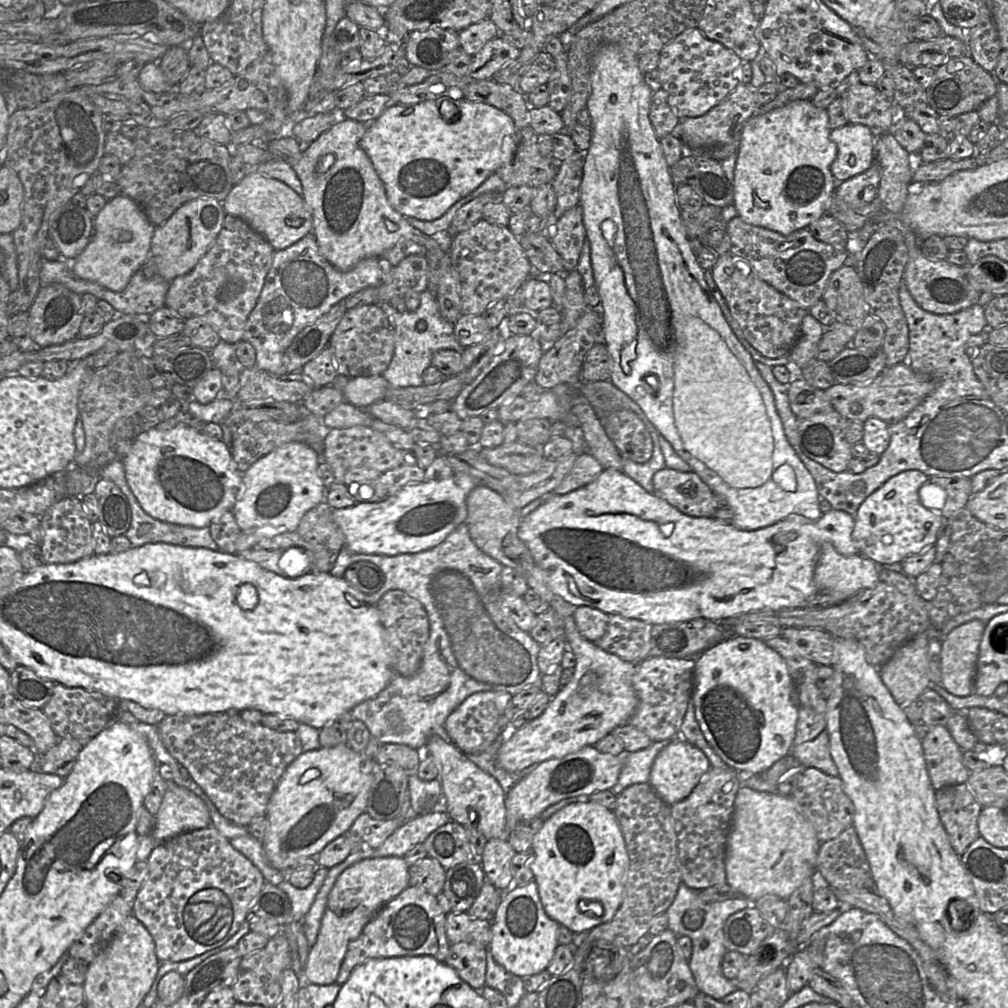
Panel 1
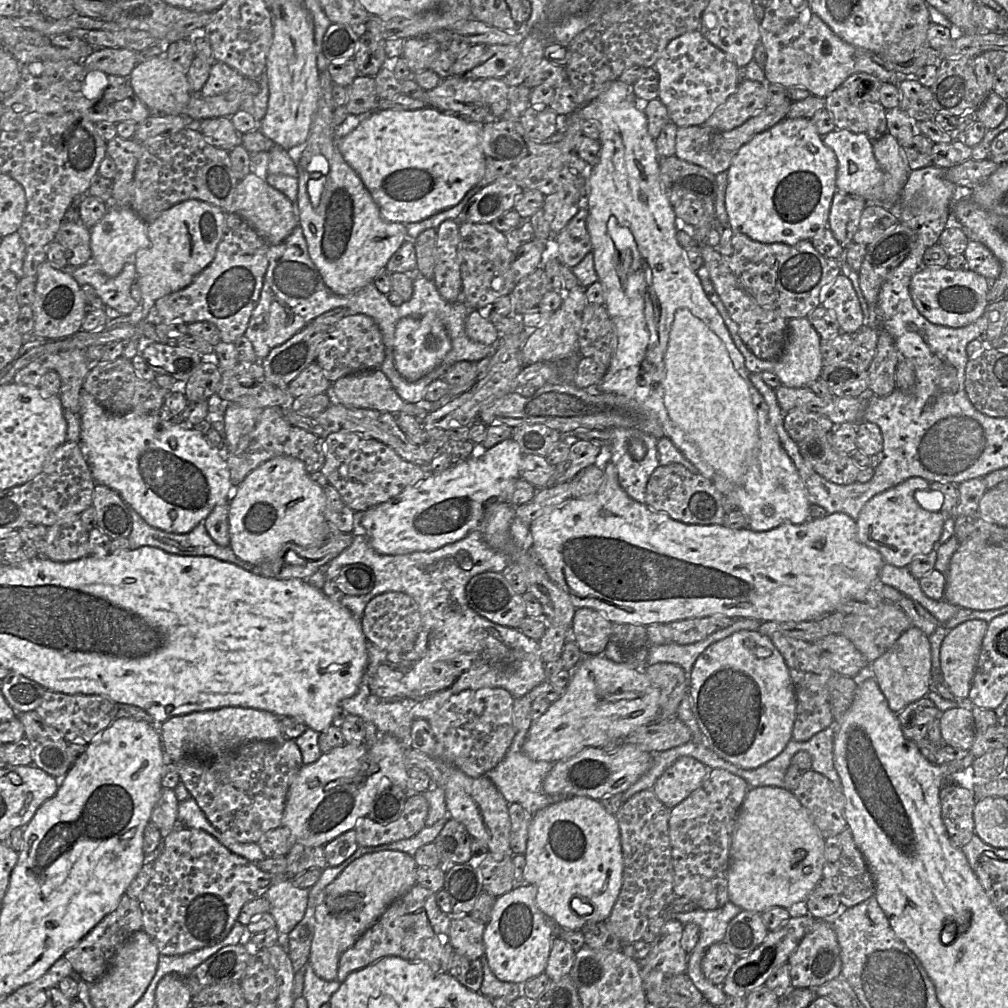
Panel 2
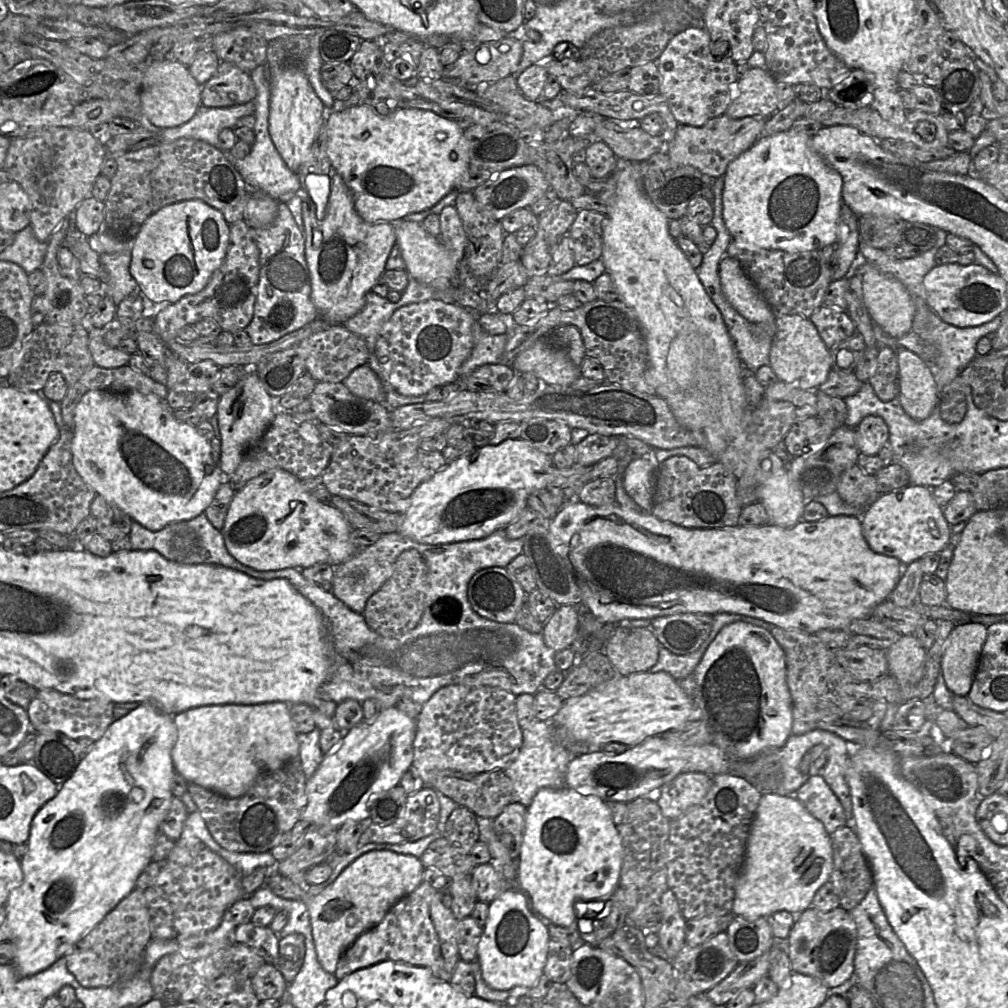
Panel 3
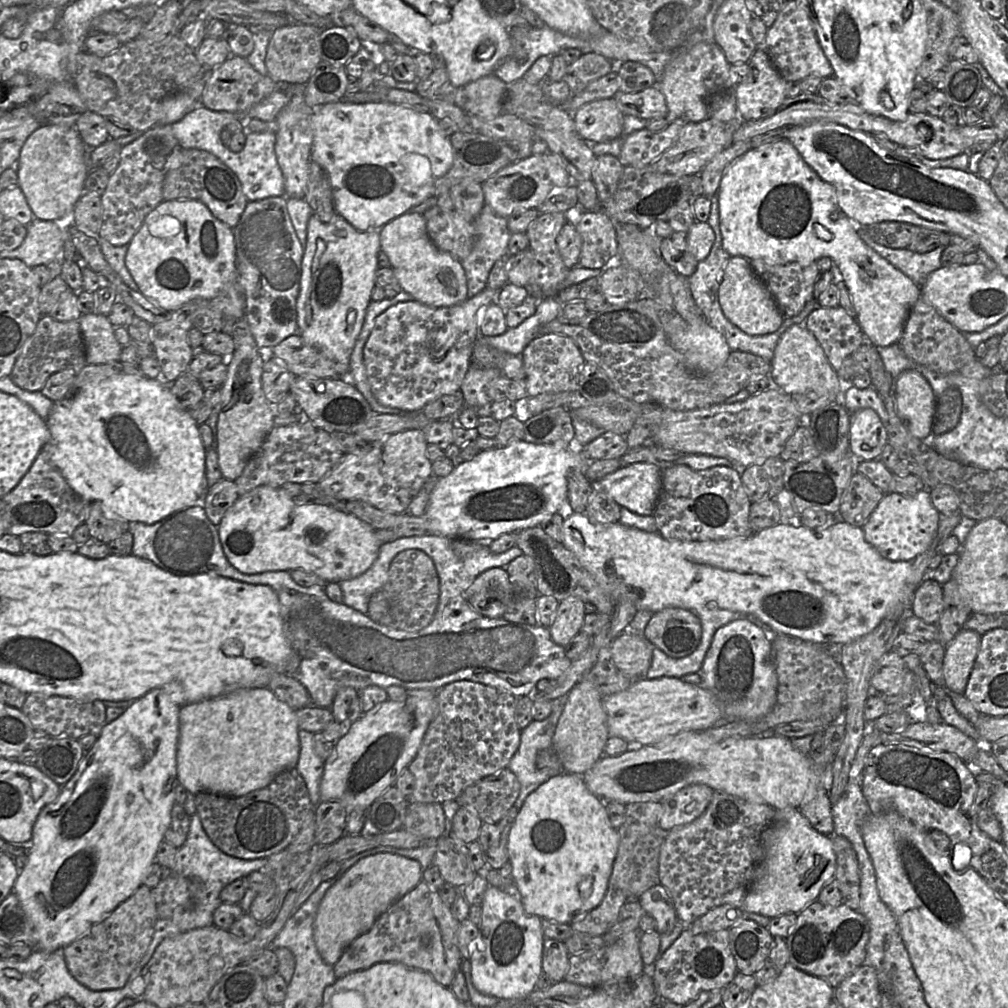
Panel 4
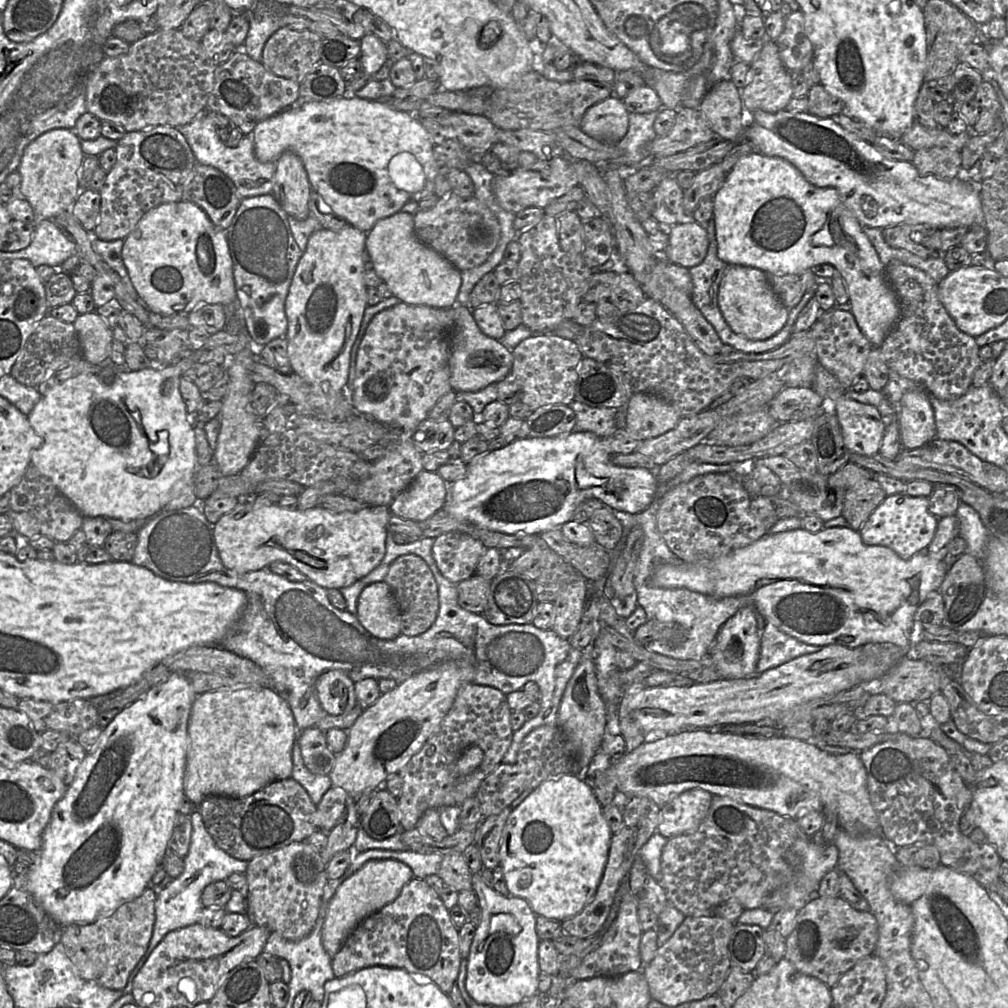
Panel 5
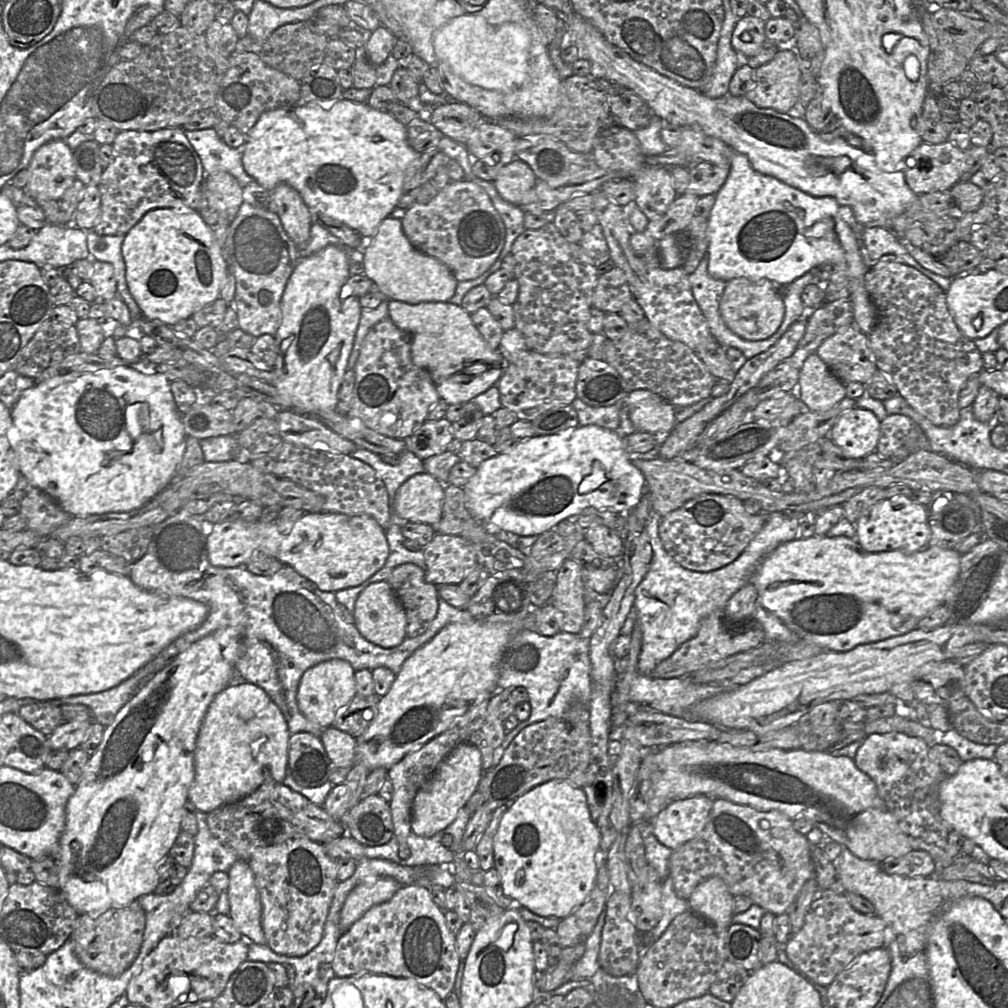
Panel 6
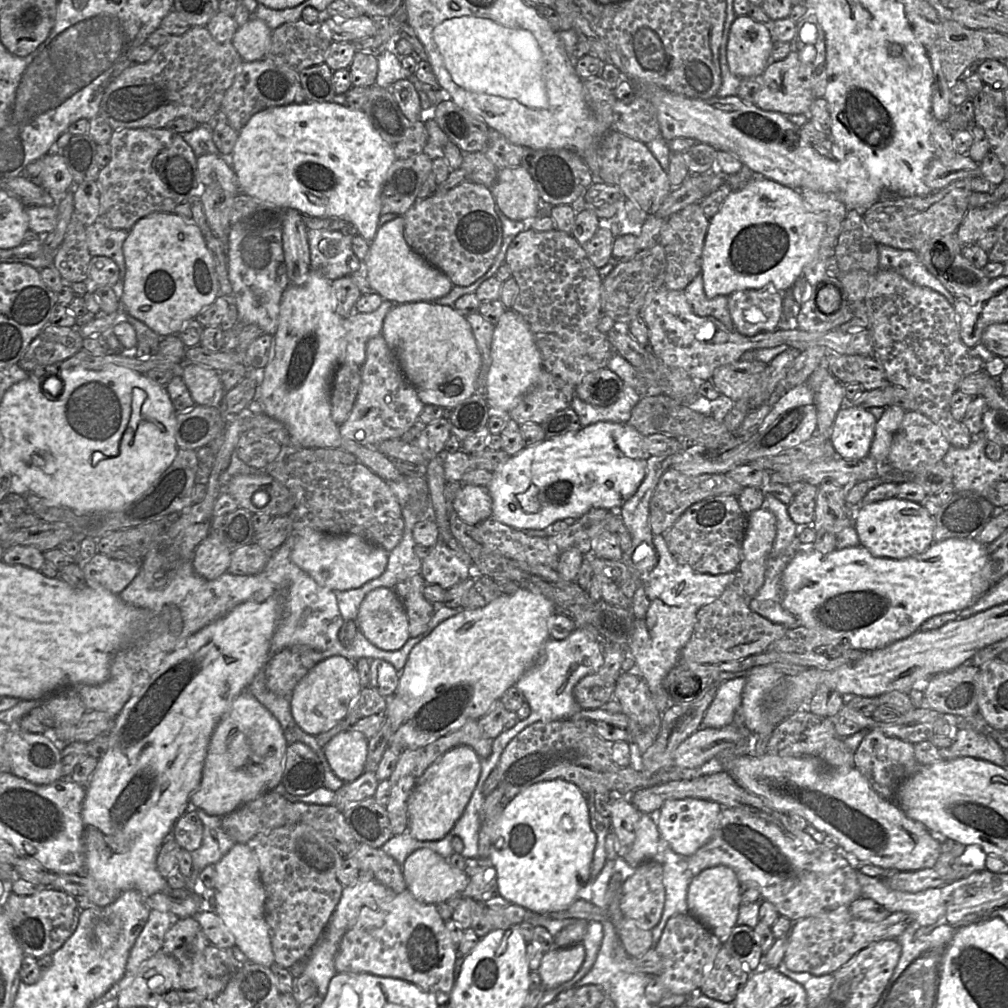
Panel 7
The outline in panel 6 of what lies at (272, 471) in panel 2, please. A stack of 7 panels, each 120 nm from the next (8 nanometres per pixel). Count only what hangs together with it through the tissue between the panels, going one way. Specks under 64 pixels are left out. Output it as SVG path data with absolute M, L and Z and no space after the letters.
M305 513L288 533L279 531L275 521L248 522L228 518L214 524L207 535L211 565L222 568L244 566L254 552L263 552L312 581L320 590L335 592L362 584L385 564L389 547L386 530L367 515L340 513Z

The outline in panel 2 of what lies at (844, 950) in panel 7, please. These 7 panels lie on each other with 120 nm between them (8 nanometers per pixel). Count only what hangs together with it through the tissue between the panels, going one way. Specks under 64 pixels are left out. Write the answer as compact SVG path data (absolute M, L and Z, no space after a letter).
M817 919L810 931L802 938L799 945L788 959L791 986L794 988L815 988L841 974L841 950L832 927L832 921Z

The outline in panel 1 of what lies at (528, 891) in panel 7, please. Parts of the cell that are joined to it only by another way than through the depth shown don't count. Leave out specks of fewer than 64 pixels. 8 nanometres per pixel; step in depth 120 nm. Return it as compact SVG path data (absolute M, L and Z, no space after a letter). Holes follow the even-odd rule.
M595 802L570 804L548 818L534 836L530 868L538 886L539 897L546 914L559 925L573 933L590 931L609 922L622 904L629 870L629 856L622 830L613 811ZM580 900L596 901L603 907L603 914L592 917L578 908Z

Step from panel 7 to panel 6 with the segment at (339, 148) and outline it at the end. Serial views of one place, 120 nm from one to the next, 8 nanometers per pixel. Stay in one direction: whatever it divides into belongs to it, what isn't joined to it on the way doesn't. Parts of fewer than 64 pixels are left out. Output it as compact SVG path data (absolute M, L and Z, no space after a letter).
M344 98L335 102L311 101L305 105L281 107L263 112L257 122L246 134L246 146L242 155L245 171L265 190L271 191L278 184L285 183L296 189L311 210L318 210L357 231L363 238L372 238L383 219L389 217L397 207L405 181L406 169L409 164L418 159L420 153L411 148L407 142L407 127L400 123L388 111L377 110L367 103L354 102Z

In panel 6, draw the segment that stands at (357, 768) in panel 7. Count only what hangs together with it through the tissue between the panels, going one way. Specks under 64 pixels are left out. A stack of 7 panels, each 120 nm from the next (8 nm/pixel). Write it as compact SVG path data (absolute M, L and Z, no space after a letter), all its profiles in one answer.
M331 726L324 728L320 738L328 757L336 768L351 768L356 763L356 738Z

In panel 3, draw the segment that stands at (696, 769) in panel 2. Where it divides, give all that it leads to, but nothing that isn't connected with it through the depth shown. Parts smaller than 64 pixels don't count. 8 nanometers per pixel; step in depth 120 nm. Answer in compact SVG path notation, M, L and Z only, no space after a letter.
M687 772L663 785L658 799L663 815L674 820L699 804L710 789L711 779L705 773Z

